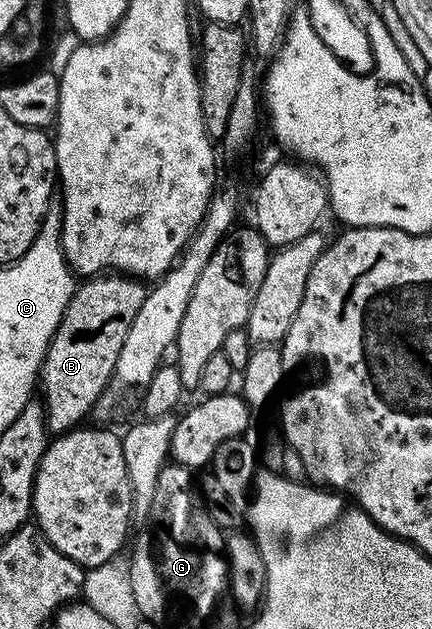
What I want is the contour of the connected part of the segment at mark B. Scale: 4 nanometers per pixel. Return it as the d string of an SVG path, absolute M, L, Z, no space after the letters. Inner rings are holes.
M118 271L88 277L76 288L49 343L41 370L41 400L47 408L48 434L67 433L86 422L83 420L107 390L125 335L129 335L129 327L137 319L137 311L141 311L148 292L142 280Z

